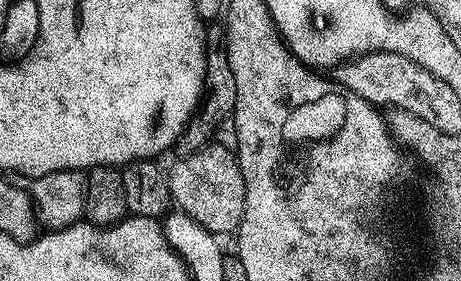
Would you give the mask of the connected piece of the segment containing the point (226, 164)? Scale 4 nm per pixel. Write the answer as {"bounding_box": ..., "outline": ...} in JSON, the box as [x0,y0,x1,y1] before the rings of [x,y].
{"bounding_box":[167,143,245,234],"outline":[[[212,143],[203,149],[198,149],[197,152],[189,155],[186,159],[179,159],[176,162],[176,165],[169,169],[167,178],[171,188],[172,202],[211,234],[234,234],[239,228],[245,211],[245,179],[241,175],[238,156],[232,150],[230,153],[225,146]]]}

